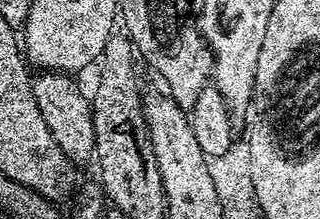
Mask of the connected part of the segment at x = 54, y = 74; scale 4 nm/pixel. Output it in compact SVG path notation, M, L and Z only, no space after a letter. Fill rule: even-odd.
M46 70L37 73L32 79L34 100L38 100L38 112L50 128L50 136L62 148L62 152L73 164L92 162L96 152L96 136L92 119L92 103L89 95L75 82L73 75L59 70Z

